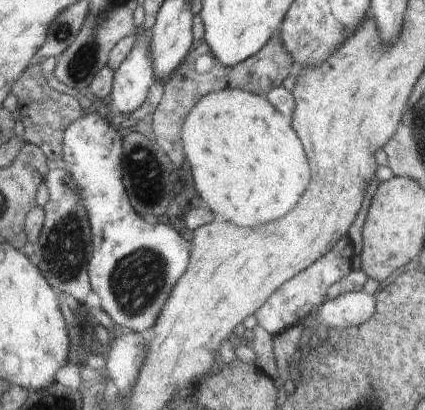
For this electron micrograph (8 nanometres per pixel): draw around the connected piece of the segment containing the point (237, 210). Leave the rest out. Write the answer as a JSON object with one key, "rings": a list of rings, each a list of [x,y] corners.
{"rings":[[[219,89],[198,100],[182,123],[180,140],[186,162],[190,164],[196,190],[206,206],[226,222],[236,226],[268,224],[288,214],[310,184],[310,166],[302,142],[294,134],[291,120],[286,120],[268,99],[240,89]]]}

